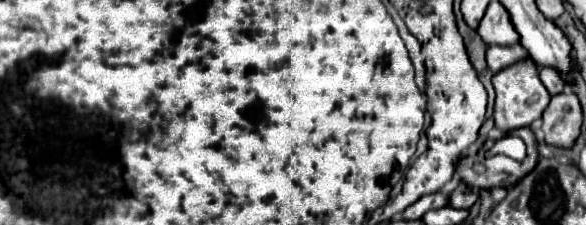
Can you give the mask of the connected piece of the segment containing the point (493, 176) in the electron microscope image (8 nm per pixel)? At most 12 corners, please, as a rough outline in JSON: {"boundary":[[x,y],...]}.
{"boundary":[[521,128],[529,142],[523,162],[507,156],[461,158],[461,180],[477,188],[515,186],[539,162],[531,128]]}

